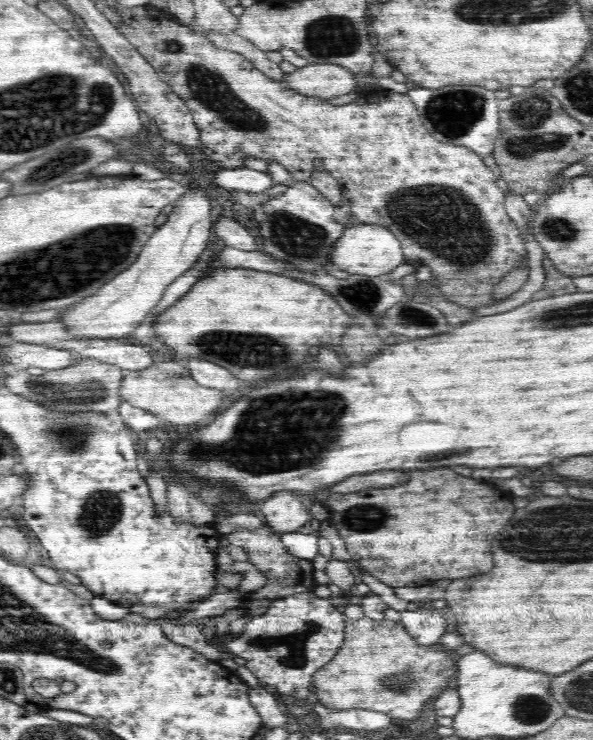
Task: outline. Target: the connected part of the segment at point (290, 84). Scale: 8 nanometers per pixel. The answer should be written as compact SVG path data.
M310 64L297 68L293 73L284 73L288 89L310 98L329 100L355 89L357 80L347 68L336 64Z

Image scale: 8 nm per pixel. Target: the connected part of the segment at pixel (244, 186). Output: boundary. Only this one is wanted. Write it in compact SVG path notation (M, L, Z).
M246 166L235 169L220 169L216 172L214 183L226 191L239 193L263 193L274 186L273 178L268 173L252 170Z

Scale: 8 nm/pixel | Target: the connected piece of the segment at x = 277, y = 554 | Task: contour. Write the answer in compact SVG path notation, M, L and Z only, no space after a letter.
M256 528L256 530L236 530L227 534L230 544L243 548L247 554L247 560L267 576L266 584L260 590L251 591L247 603L242 606L245 610L244 618L262 616L268 607L279 598L298 592L310 592L317 586L314 582L314 567L312 561L300 559L286 550L280 533L268 528Z

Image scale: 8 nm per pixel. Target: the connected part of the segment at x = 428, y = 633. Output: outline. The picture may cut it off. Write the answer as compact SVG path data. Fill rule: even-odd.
M413 605L401 612L402 626L420 646L436 645L441 636L450 631L445 610L432 609L429 605Z

